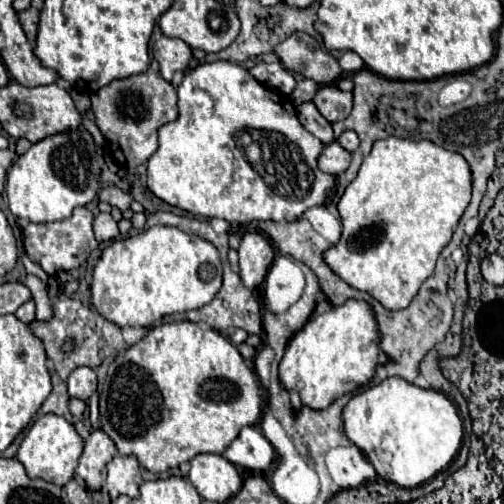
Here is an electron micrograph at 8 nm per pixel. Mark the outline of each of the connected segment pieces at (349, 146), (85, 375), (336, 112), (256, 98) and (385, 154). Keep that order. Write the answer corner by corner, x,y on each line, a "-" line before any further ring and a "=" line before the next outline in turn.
351,129
343,131
343,133
341,133
341,137
339,137
337,141
339,141
339,143
341,143
341,147
345,147
347,151
355,151
355,149
359,147
359,137
357,137
357,133
355,133
355,131
351,131
=
77,367
69,379
69,395
71,397
79,397
83,401
87,401
91,397
91,393
97,389
97,375
91,367
=
323,85
317,89
313,103
329,123
343,121
353,109
353,93
341,91
337,85
=
213,61
213,63
201,63
195,69
191,69
189,73
185,73
181,85
177,87
177,95
179,95
179,117
171,123
165,123
159,127
159,147
157,151
149,157
147,161
147,187
153,195
157,195
161,201
181,207
193,215
201,215
201,217
219,217
225,219
229,223
251,223
251,221
297,221
303,217
303,213
309,207
315,205
323,205
327,199
327,191
335,185
335,177
329,173
323,173
317,167
317,159
319,153
323,149
323,143
313,137
297,119
297,111
293,107
293,103
287,97
281,97
269,89
265,89
261,83
257,83
253,77
249,77
247,69
229,61
=
397,137
377,141
339,201
343,233
339,243
323,253
323,261
347,285
369,293
389,311
401,311
413,301
421,283
433,273
435,261
441,249
451,241
453,227
467,209
469,199
471,173
467,161
459,153
441,149
431,141
409,141

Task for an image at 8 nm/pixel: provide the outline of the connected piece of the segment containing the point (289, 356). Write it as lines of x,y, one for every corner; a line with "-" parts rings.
347,301
341,307
309,319
287,343
279,363
279,381
291,391
299,389
301,403
321,411
329,407
345,389
359,389
375,375
379,355
379,333
373,311
365,301

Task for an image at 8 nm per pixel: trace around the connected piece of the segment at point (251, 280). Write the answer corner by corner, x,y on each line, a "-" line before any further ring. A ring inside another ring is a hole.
245,233
239,245
239,267
241,279
249,289
263,283
267,269
275,257
275,249
269,245
267,237
261,233

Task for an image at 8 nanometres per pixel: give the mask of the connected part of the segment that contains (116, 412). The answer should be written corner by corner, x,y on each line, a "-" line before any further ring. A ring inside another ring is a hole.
193,321
163,323
117,355
109,365
99,397
101,429
113,439
121,455
135,455
139,465
161,473
179,467
199,453
223,453
239,429
253,425
261,415
259,379
245,365
237,347
223,335

